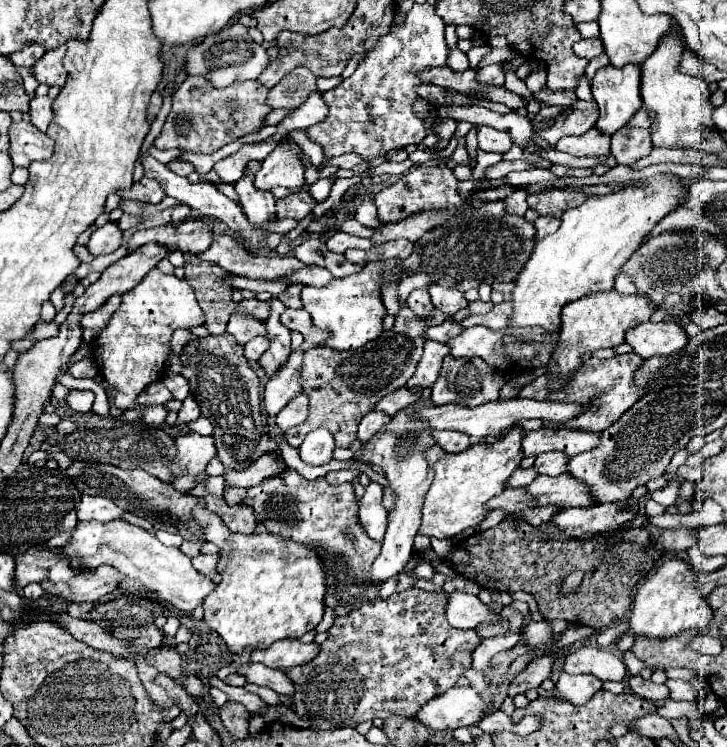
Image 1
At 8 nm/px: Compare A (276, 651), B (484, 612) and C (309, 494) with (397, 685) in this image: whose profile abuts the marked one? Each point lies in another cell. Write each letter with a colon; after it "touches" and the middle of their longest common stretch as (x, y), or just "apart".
A: touches (306, 662)
B: touches (450, 623)
C: touches (358, 608)

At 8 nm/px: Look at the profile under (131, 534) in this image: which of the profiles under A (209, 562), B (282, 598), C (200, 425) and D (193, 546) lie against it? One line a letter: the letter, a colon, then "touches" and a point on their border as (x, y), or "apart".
A: touches (202, 573)
B: touches (209, 593)
C: apart
D: touches (185, 553)

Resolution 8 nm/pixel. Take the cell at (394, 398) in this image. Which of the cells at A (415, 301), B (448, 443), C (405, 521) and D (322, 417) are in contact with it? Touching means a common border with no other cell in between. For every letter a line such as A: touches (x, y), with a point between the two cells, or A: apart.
A: apart
B: apart
C: touches (400, 410)
D: touches (389, 393)

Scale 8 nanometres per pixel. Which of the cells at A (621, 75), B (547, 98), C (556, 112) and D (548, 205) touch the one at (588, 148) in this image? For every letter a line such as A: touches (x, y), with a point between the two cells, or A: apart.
A: touches (602, 131)
B: apart
C: touches (573, 135)
D: apart

